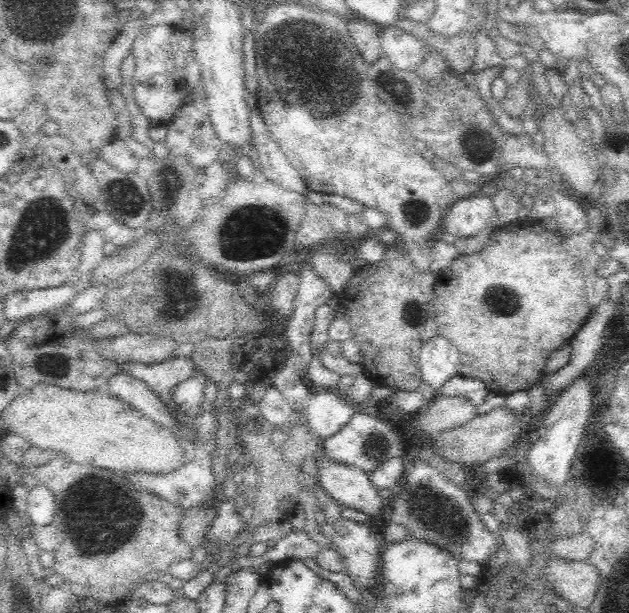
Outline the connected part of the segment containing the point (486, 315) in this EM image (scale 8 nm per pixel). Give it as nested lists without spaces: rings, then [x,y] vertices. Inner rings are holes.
[[[522,214],[513,224],[496,230],[493,233],[493,237],[490,243],[485,247],[481,247],[479,251],[456,257],[447,269],[437,273],[437,283],[435,283],[435,293],[437,295],[434,297],[435,313],[439,324],[439,336],[443,336],[443,338],[447,339],[447,341],[451,342],[458,349],[460,355],[458,375],[480,379],[487,386],[489,392],[493,391],[508,395],[514,391],[526,390],[533,383],[540,381],[545,359],[553,351],[567,344],[575,333],[584,326],[584,322],[587,320],[589,314],[586,304],[586,277],[584,276],[584,268],[581,266],[582,262],[579,257],[575,255],[575,265],[571,263],[571,259],[569,259],[570,253],[563,246],[563,236],[557,232],[544,229],[539,219],[530,218]],[[487,297],[495,297],[495,309],[493,309],[493,305],[489,303]]]

